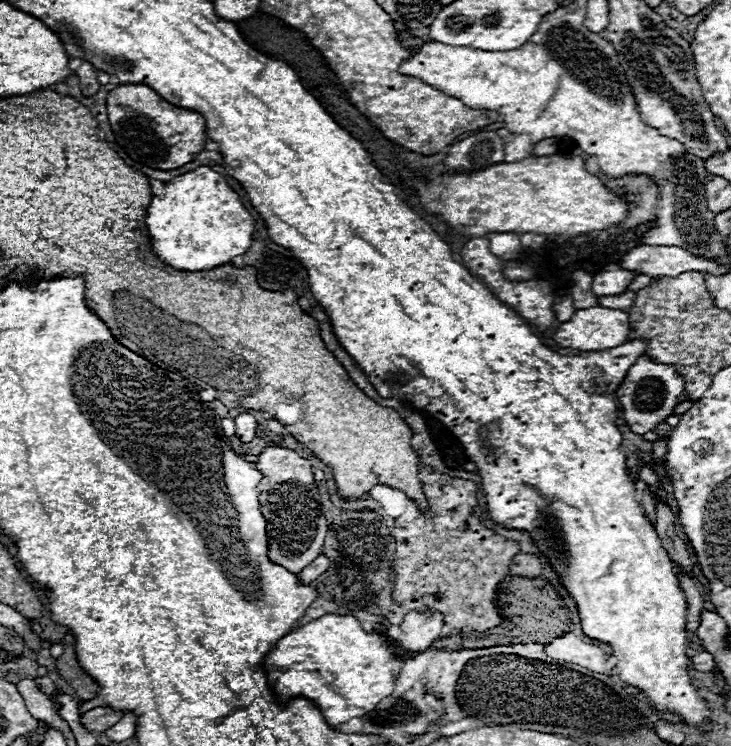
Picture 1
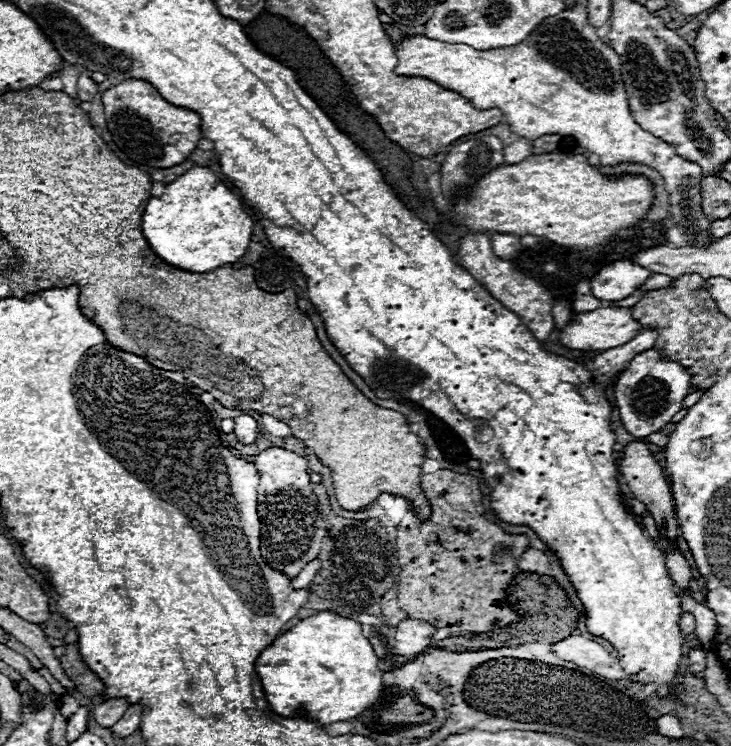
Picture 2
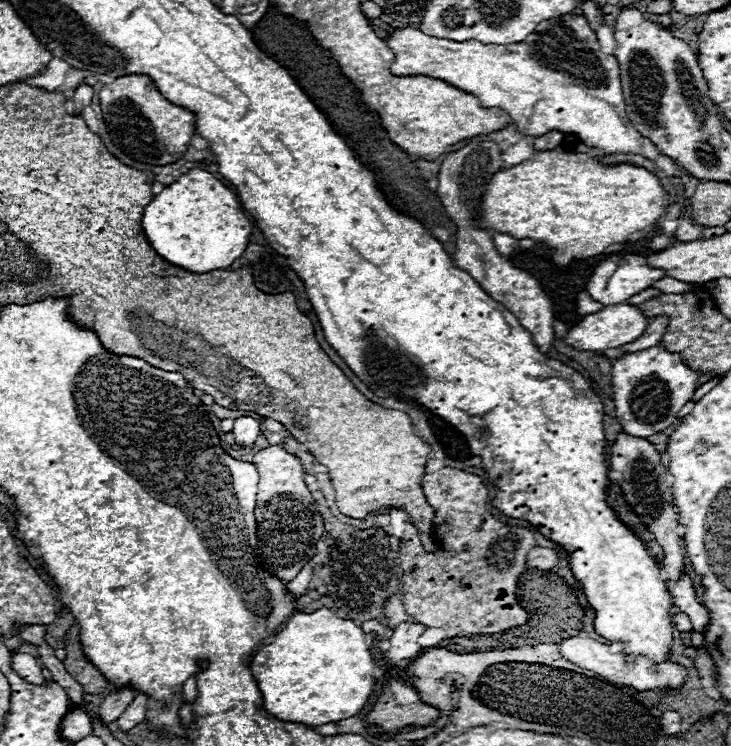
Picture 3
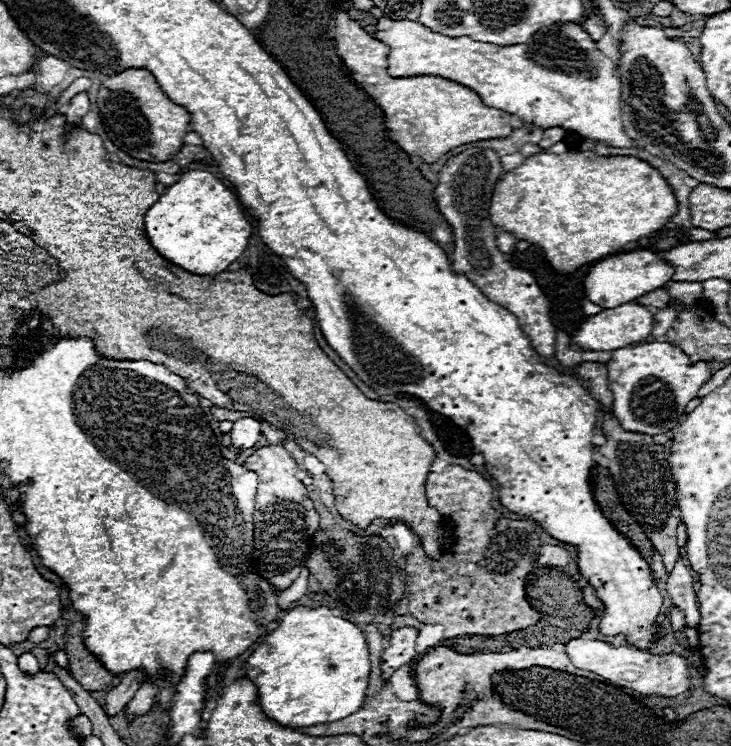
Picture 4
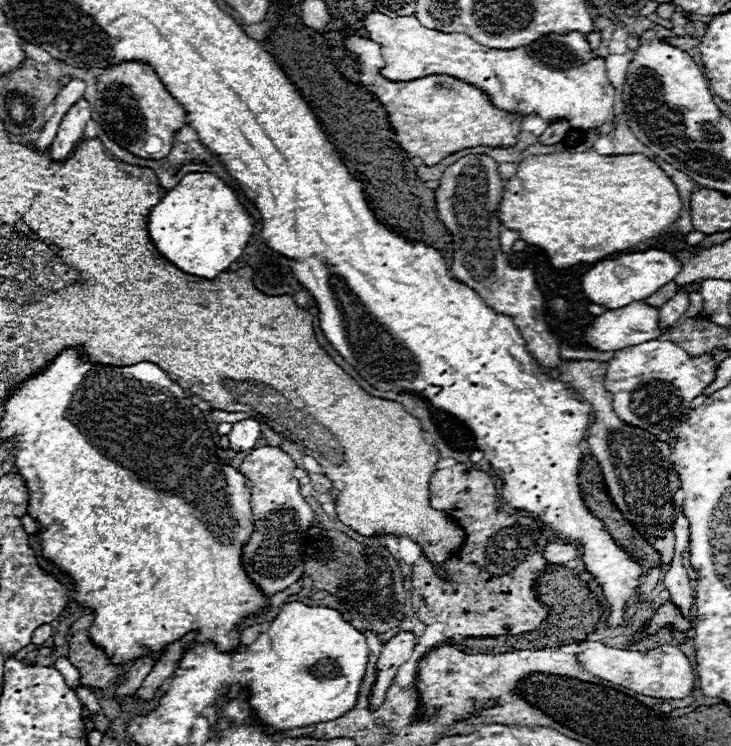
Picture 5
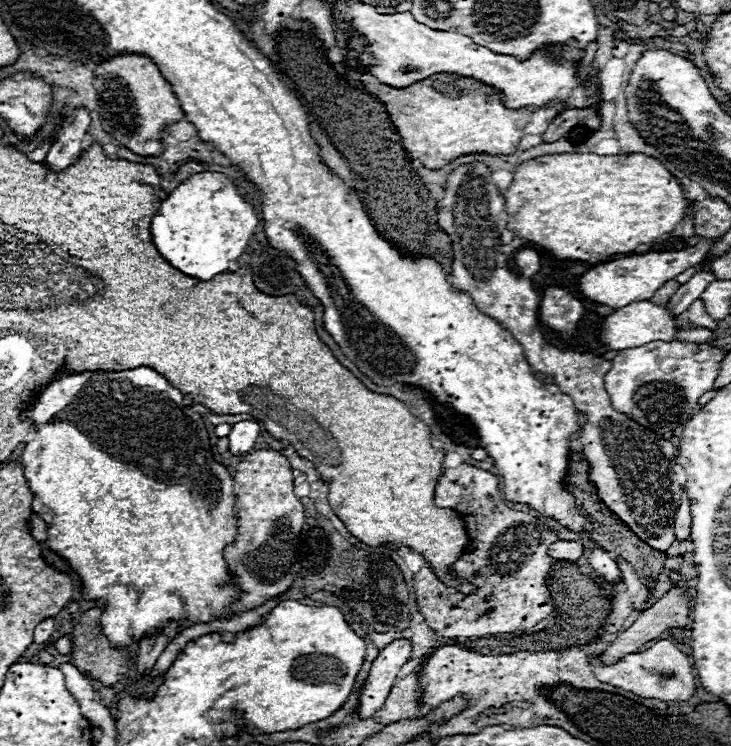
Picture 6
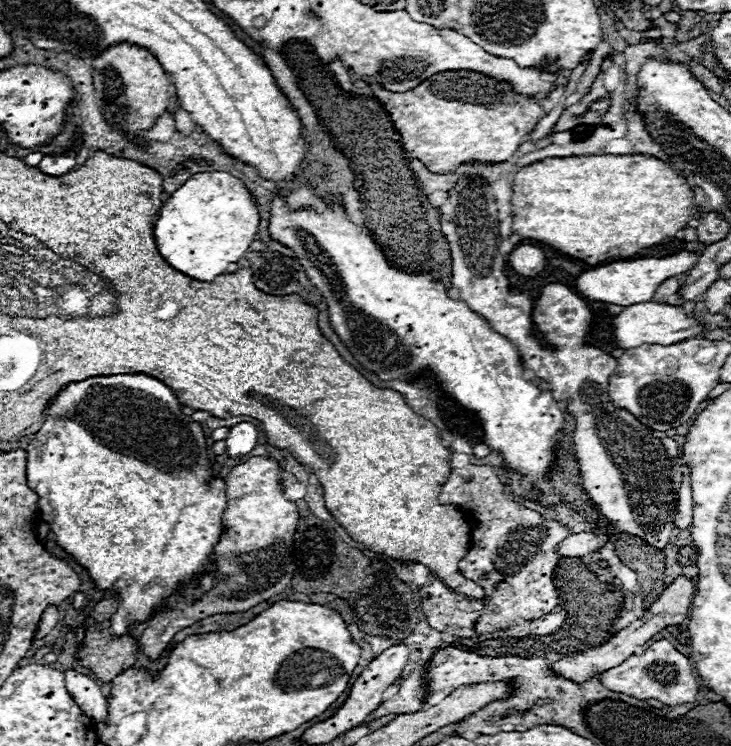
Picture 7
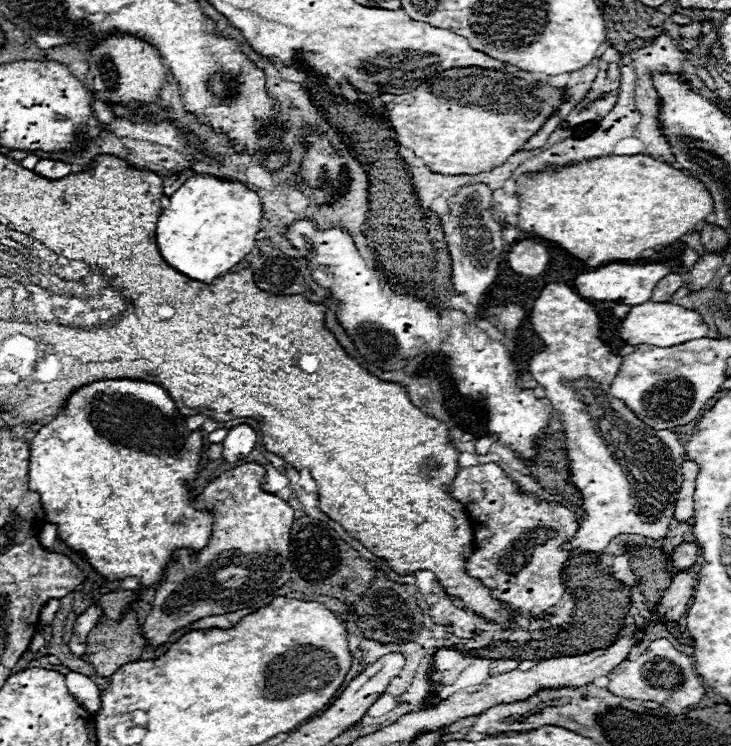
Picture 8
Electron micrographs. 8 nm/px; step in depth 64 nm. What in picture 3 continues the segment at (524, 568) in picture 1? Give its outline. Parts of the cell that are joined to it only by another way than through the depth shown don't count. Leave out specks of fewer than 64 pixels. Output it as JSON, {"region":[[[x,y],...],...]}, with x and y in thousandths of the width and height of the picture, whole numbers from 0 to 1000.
{"region":[[[728,735],[720,743],[720,759],[733,761],[733,764],[752,764],[763,756],[763,743],[752,735]]]}

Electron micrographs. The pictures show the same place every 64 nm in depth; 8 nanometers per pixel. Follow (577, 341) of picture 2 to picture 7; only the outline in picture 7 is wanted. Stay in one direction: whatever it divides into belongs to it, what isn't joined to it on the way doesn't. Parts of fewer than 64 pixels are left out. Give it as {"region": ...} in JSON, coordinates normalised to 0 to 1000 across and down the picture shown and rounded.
{"region":[[[876,405],[876,410],[856,410],[848,421],[843,421],[837,426],[834,442],[840,448],[843,464],[859,469],[878,461],[906,461],[906,464],[925,461],[938,453],[958,450],[963,445],[963,437],[952,426],[938,424],[936,416],[927,410],[914,410],[900,405]]]}

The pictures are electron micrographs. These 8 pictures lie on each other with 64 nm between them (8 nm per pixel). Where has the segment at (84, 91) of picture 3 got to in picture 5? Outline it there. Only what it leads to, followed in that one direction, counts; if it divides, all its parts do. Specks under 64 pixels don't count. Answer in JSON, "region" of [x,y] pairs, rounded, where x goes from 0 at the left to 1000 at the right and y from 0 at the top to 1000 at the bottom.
{"region":[[[109,131],[90,150],[90,155],[82,166],[82,174],[74,185],[74,196],[71,196],[74,214],[88,214],[96,206],[96,201],[112,185],[112,177],[115,177],[115,169],[120,161],[123,161],[123,139],[115,131]]]}

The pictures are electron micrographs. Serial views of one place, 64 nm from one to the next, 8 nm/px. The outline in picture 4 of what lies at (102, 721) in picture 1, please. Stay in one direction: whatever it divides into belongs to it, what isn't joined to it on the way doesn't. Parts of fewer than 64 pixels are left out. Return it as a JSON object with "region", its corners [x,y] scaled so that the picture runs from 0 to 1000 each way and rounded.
{"region":[[[178,901],[178,903],[172,903],[172,906],[167,909],[167,914],[148,928],[145,941],[142,941],[142,954],[145,954],[148,960],[159,960],[161,954],[167,954],[167,952],[172,949],[172,944],[183,936],[183,930],[186,930],[186,925],[192,922],[194,912],[197,912],[197,909],[194,909],[192,901]]]}

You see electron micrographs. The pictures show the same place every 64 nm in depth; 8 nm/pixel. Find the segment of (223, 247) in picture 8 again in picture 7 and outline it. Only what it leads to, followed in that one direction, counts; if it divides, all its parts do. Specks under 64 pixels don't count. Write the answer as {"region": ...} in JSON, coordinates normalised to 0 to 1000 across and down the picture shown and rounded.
{"region":[[[271,231],[241,257],[235,257],[233,265],[224,271],[224,276],[219,279],[219,290],[211,298],[211,322],[216,338],[235,359],[260,373],[290,378],[293,370],[309,365],[315,351],[326,351],[331,346],[331,340],[345,327],[347,314],[353,311],[353,298],[356,290],[342,268],[342,257],[326,239],[309,231]]]}

